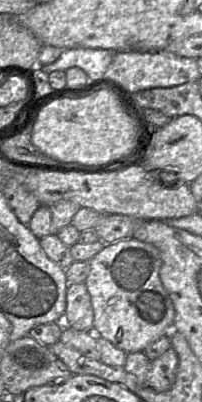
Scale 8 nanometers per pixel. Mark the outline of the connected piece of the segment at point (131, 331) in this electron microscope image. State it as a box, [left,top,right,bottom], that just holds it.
[85,238,175,353]

